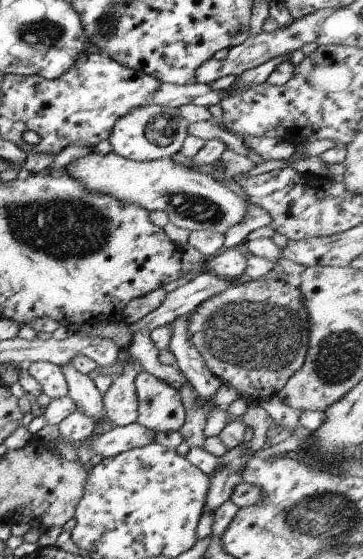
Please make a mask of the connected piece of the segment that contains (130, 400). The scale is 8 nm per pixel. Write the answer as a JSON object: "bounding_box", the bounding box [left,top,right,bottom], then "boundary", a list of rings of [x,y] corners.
{"bounding_box":[101,351,142,426],"boundary":[[[119,351],[116,362],[128,362],[123,372],[112,379],[107,391],[101,396],[104,414],[112,426],[127,426],[136,422],[137,401],[133,379],[142,371],[141,365],[129,357],[127,351]]]}

